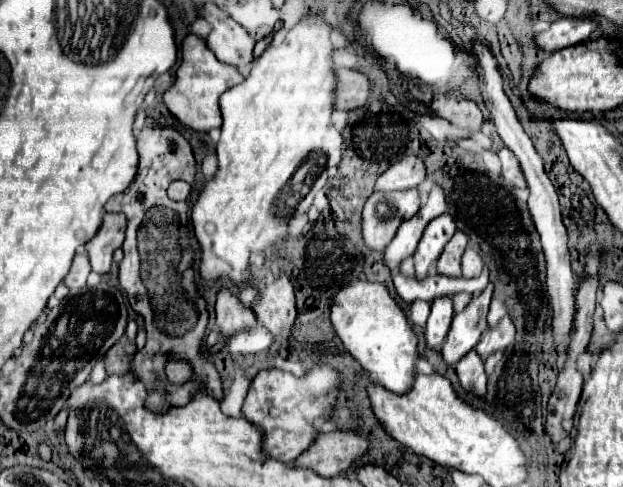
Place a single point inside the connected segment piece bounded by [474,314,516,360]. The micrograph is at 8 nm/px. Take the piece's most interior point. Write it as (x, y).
(499, 338)

